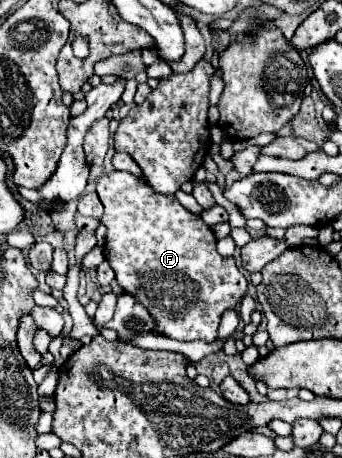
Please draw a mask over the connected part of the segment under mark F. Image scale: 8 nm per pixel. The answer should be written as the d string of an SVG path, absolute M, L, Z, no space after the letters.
M114 170L102 178L96 180L96 192L104 204L104 216L102 216L102 224L106 226L106 244L104 244L104 256L106 260L110 262L110 266L114 268L116 272L116 280L118 284L122 286L124 292L130 292L134 296L138 296L138 300L148 308L148 312L154 316L156 324L158 324L158 332L168 336L168 338L174 338L174 340L184 340L184 342L190 342L190 340L206 340L206 342L212 342L216 340L216 330L218 330L218 324L220 324L220 316L226 308L236 308L242 300L242 296L246 294L246 278L244 274L236 268L236 262L234 258L222 258L218 252L216 252L216 236L212 232L210 226L204 224L204 220L192 212L188 212L178 200L176 196L172 194L156 194L148 184L144 184L140 178L136 178L134 174L130 172L124 172L124 170Z

